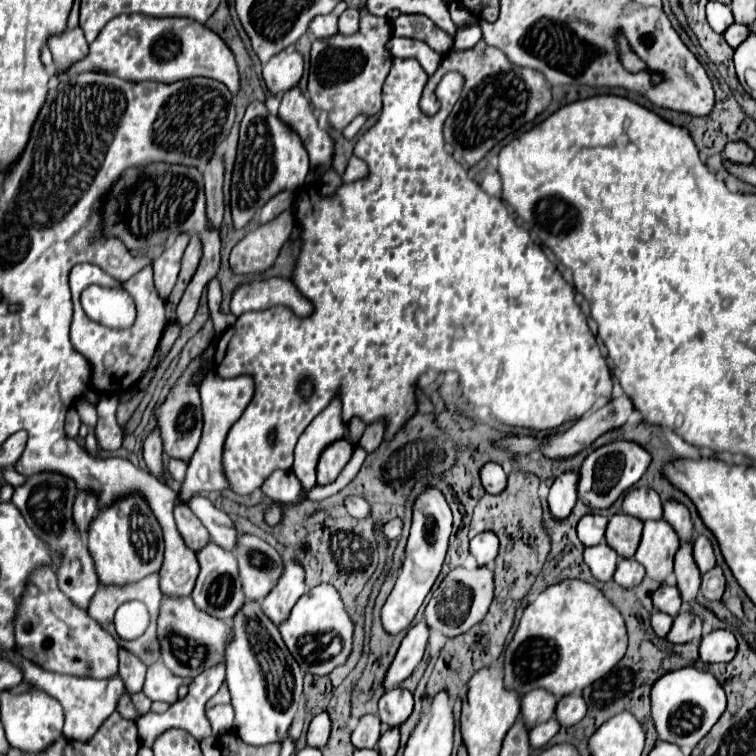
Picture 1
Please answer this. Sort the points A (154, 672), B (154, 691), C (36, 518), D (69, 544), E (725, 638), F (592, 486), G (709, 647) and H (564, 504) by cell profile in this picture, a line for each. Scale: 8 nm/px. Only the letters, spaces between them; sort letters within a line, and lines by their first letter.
A B
C D
E G
F
H

